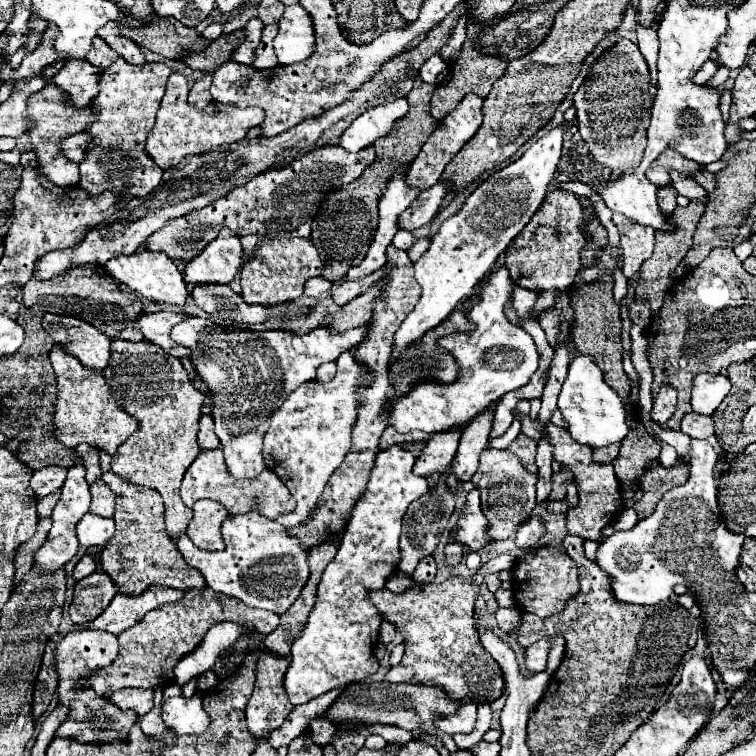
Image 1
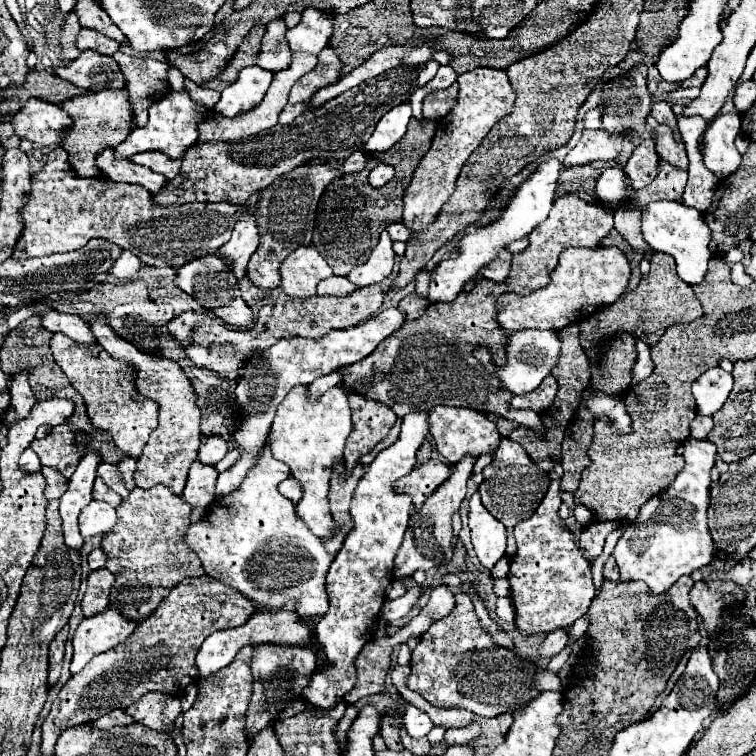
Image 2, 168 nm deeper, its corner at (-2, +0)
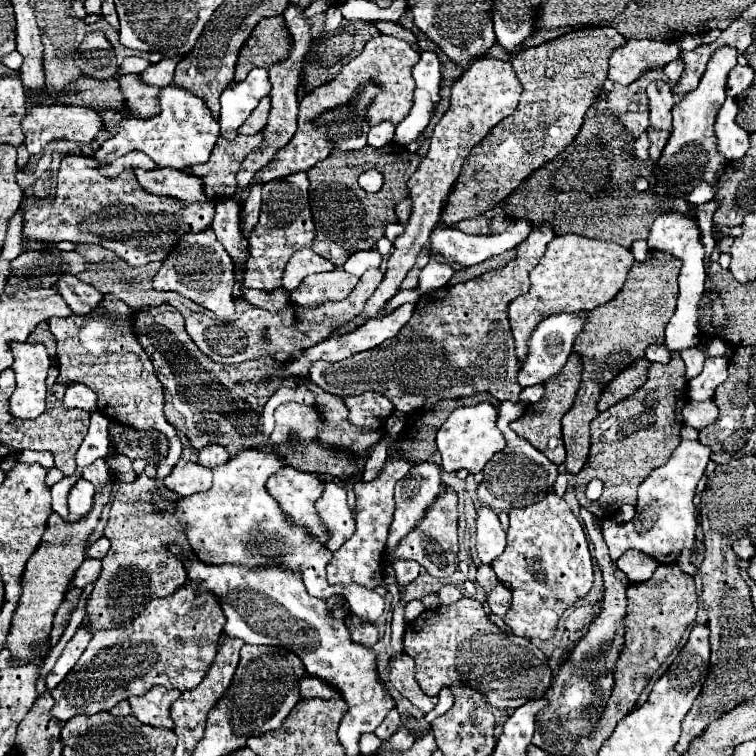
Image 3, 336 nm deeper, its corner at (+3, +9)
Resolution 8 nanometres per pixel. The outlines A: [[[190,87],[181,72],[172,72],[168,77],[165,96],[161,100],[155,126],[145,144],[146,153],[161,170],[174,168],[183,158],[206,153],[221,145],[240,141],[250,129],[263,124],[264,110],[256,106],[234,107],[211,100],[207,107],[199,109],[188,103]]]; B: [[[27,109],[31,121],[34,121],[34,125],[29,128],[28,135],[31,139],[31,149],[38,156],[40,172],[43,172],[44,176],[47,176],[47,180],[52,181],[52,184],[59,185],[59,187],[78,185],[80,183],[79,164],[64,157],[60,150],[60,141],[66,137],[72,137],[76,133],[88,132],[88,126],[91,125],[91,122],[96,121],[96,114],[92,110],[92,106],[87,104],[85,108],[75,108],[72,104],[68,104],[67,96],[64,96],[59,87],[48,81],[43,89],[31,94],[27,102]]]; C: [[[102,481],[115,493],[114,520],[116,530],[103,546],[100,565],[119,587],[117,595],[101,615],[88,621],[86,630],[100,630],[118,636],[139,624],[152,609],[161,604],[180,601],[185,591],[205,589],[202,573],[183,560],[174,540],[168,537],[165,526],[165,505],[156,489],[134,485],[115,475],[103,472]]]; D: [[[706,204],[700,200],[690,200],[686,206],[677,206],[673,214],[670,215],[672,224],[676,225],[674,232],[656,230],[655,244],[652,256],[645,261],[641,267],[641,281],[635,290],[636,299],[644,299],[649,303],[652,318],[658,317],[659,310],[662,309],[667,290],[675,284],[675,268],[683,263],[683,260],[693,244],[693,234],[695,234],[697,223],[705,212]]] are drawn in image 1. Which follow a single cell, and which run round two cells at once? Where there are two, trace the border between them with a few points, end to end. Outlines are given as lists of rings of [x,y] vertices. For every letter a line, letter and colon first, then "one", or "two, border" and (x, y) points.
A: one
B: one
C: two, border (184, 591), (171, 586), (155, 584), (136, 595), (123, 595), (118, 592)
D: one

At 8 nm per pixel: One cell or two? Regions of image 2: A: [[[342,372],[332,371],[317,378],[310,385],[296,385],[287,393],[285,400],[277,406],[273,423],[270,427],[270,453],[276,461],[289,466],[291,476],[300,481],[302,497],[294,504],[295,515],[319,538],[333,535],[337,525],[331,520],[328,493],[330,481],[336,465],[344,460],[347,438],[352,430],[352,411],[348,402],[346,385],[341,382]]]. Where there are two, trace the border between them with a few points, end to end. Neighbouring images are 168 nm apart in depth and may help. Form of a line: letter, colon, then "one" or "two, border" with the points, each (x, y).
A: two, border (340, 382), (316, 397), (308, 391), (308, 385)

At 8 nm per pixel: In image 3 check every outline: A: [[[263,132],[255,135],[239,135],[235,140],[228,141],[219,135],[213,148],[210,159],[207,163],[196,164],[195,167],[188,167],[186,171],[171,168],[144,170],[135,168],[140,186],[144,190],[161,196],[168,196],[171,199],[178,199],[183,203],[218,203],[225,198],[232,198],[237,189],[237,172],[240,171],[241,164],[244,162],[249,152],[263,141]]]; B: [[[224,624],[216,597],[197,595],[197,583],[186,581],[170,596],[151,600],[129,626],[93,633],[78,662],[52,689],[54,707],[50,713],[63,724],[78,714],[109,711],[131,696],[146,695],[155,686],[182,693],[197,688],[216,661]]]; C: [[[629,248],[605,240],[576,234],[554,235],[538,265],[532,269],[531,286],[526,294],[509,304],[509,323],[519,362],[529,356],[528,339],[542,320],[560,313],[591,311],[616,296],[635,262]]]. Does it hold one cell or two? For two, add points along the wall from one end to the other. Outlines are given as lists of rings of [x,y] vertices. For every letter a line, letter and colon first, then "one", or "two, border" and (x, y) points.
A: two, border (184, 171), (197, 175), (203, 181), (204, 192), (210, 201)
B: one
C: one

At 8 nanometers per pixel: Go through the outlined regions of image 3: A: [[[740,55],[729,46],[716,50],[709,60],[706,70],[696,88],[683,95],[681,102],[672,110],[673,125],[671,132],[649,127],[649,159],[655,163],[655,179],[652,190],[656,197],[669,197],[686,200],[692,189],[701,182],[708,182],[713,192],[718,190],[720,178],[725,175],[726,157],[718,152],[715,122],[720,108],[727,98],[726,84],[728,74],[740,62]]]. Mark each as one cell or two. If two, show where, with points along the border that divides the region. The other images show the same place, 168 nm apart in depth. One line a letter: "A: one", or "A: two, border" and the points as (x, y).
A: two, border (671, 132), (663, 148), (656, 163)

